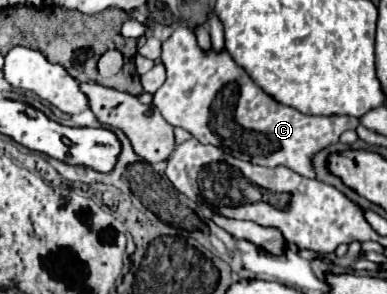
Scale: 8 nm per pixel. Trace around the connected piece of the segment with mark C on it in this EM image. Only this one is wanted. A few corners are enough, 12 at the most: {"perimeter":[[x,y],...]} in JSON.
{"perimeter":[[191,26],[163,42],[171,126],[315,178],[359,118],[301,114]]}

